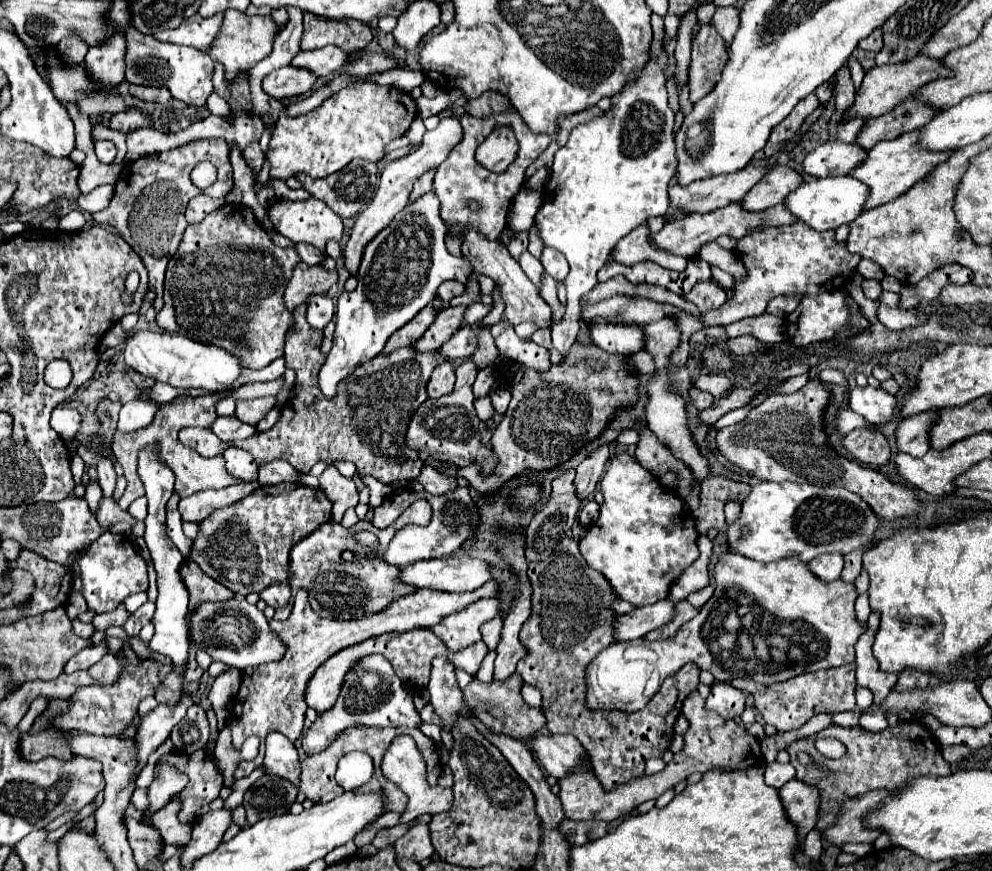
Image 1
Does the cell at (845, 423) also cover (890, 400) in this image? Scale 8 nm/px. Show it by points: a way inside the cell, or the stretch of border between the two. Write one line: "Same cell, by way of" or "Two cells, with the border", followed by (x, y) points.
Two cells, with the border (848, 403), (850, 404), (850, 407), (852, 408), (852, 411), (854, 411), (855, 414), (864, 417), (866, 421), (869, 421), (870, 423), (877, 426)

